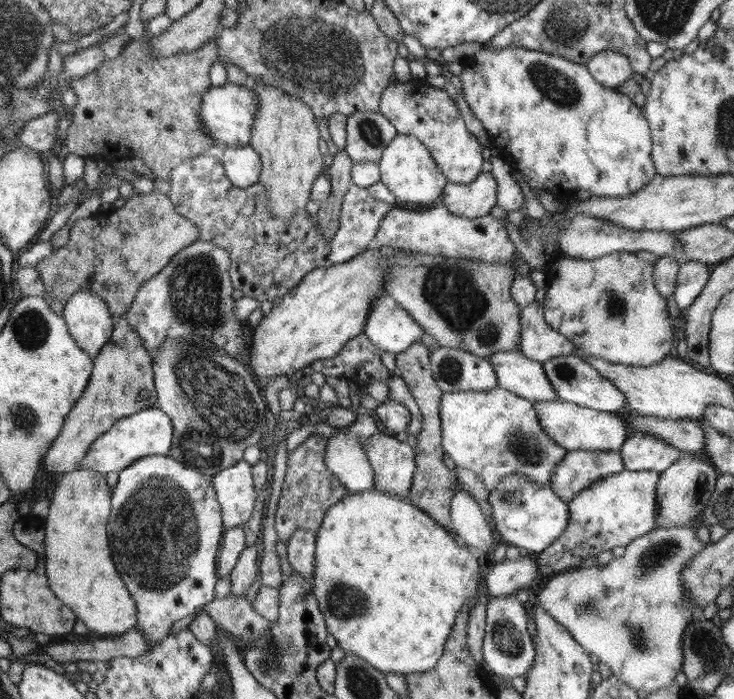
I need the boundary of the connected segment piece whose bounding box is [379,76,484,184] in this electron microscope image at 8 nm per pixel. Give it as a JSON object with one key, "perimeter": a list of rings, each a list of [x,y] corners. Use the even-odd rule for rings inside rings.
{"perimeter":[[[413,76],[406,82],[389,83],[382,93],[379,113],[395,126],[398,135],[414,136],[420,140],[436,159],[449,183],[471,184],[482,173],[482,144],[466,128],[458,107],[446,90],[430,86],[425,79]]]}

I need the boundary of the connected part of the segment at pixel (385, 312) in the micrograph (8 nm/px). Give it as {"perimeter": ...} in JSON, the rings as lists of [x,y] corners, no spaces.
{"perimeter":[[[382,293],[372,300],[372,312],[363,333],[382,352],[396,355],[421,342],[425,332],[408,311],[388,293]]]}

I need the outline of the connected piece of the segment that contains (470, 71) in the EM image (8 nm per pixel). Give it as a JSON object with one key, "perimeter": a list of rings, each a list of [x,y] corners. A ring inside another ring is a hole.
{"perimeter":[[[485,43],[480,51],[477,51],[474,55],[470,56],[466,63],[463,63],[463,70],[459,77],[462,82],[462,92],[465,100],[488,133],[491,149],[498,156],[514,164],[514,168],[528,182],[529,188],[534,191],[535,196],[538,195],[540,189],[546,189],[546,191],[551,192],[554,199],[566,202],[573,200],[576,192],[580,189],[587,190],[593,196],[616,198],[628,196],[639,191],[640,188],[651,182],[654,176],[657,176],[651,158],[652,140],[650,137],[650,127],[647,118],[644,116],[644,110],[636,106],[628,95],[618,92],[615,88],[600,84],[600,81],[594,79],[594,76],[588,71],[588,67],[585,64],[578,64],[553,54],[514,46],[492,50],[492,48],[488,48],[488,43]]]}

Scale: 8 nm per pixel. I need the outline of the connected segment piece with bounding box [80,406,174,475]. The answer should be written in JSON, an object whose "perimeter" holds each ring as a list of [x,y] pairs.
{"perimeter":[[[160,407],[144,409],[118,420],[113,428],[100,434],[88,448],[88,454],[84,456],[80,469],[95,470],[106,475],[108,472],[120,472],[135,460],[147,456],[168,456],[172,448],[172,436],[174,436],[172,420]]]}

